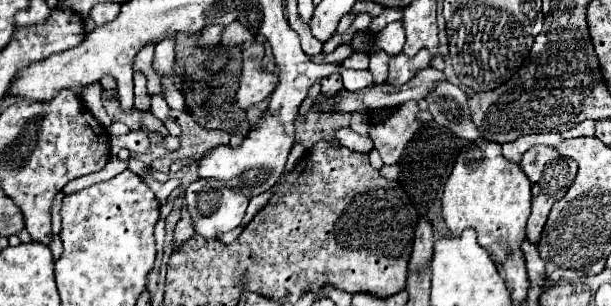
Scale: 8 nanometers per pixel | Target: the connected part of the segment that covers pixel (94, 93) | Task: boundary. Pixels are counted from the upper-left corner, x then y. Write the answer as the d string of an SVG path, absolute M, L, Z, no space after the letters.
M94 83L92 87L88 87L88 89L84 91L82 103L84 103L84 107L100 121L100 125L102 125L104 129L110 129L112 121L110 121L108 113L106 113L104 107L102 107L102 97L100 97L100 93L102 93L102 87L100 87L98 83Z

